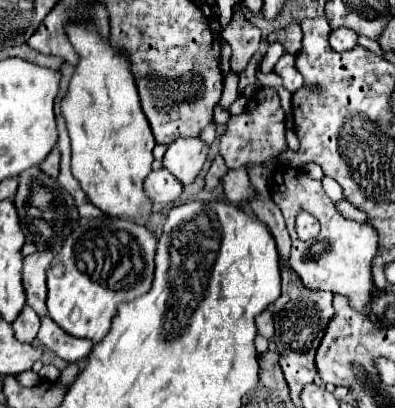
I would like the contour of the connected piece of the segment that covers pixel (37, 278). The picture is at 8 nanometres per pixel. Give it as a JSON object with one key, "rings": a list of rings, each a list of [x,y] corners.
{"rings":[[[41,250],[35,256],[25,256],[23,260],[23,286],[27,294],[27,304],[37,312],[41,318],[47,314],[45,300],[47,300],[47,286],[45,286],[45,272],[51,264],[53,250]]]}

